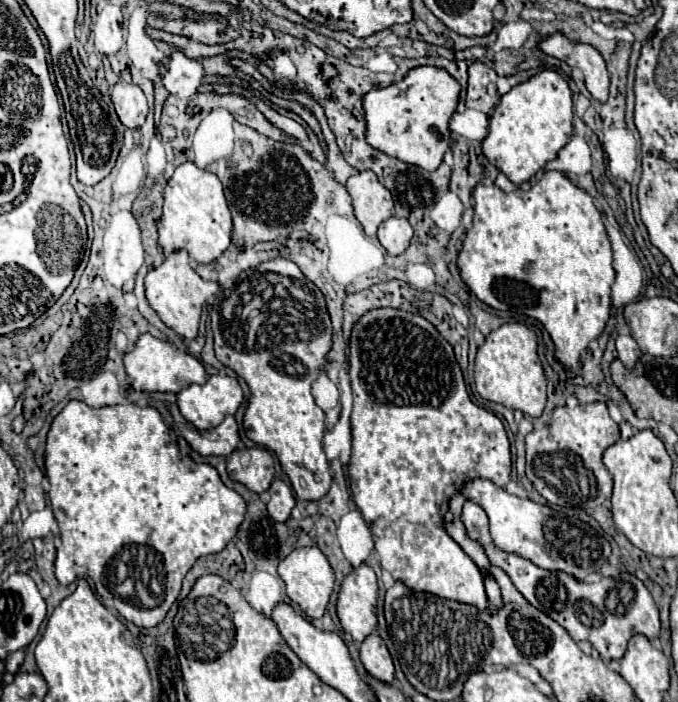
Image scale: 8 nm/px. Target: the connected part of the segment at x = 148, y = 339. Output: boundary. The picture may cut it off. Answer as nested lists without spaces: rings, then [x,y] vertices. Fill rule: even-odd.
[[[143,334],[137,340],[133,350],[129,350],[123,356],[123,364],[125,364],[127,376],[131,380],[131,386],[137,392],[173,392],[173,394],[177,394],[191,384],[205,384],[205,380],[207,380],[205,368],[197,358],[175,348],[169,342],[153,338],[151,334]]]

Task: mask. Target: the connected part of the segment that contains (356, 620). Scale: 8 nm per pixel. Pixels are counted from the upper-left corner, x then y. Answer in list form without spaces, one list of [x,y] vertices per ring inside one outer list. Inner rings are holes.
[[[361,564],[353,568],[341,584],[337,596],[337,616],[353,640],[363,642],[377,628],[377,578],[375,572]]]

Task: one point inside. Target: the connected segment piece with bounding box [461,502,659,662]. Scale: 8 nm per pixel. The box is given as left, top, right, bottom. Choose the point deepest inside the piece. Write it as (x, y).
(606, 613)

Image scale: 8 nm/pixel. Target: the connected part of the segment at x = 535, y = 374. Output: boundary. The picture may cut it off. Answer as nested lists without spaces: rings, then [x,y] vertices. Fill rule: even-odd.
[[[503,324],[493,330],[475,356],[477,392],[491,402],[521,410],[533,418],[541,416],[547,402],[547,380],[537,356],[537,334],[523,324]]]

